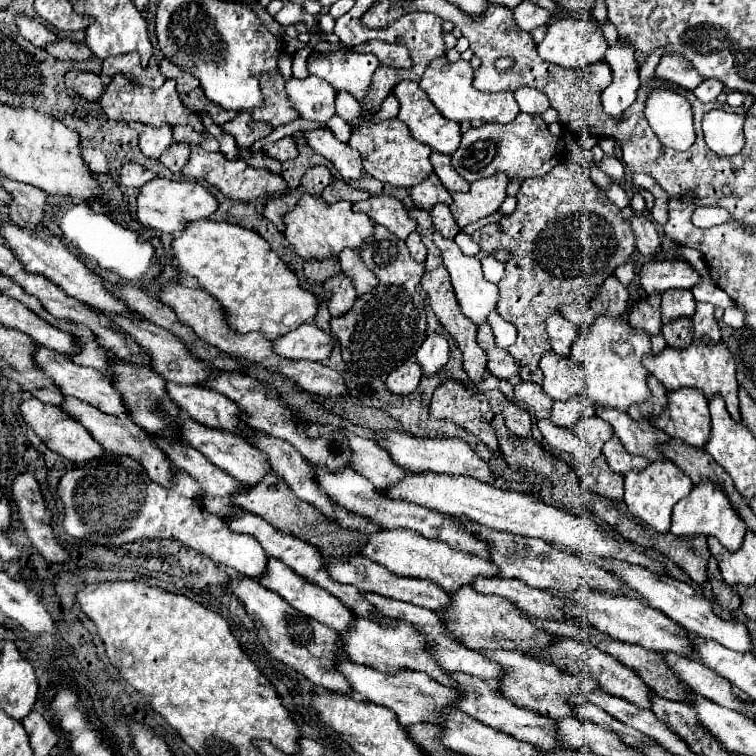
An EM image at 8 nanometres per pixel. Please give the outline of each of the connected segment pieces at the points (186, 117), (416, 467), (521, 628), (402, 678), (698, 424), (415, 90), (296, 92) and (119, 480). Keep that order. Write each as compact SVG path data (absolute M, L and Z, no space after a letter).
M114 75L112 83L106 87L100 105L104 109L104 113L114 119L114 121L138 121L144 125L152 125L152 127L160 127L164 123L168 125L190 125L194 131L204 133L204 125L200 121L198 115L190 113L178 99L176 93L176 81L168 79L160 89L150 89L150 87L140 87L136 83L132 83L130 79L126 79L124 75Z
M376 431L376 435L378 435L376 443L384 447L390 453L392 461L406 471L436 471L436 473L448 473L448 475L470 475L484 483L496 483L496 487L502 487L502 481L494 481L488 465L462 439L422 439L422 437L412 437L408 433L398 433L398 431Z
M460 587L450 593L450 607L436 613L448 623L448 633L456 635L464 647L472 649L506 649L532 655L530 649L538 649L554 639L542 629L536 629L514 603L496 595L480 595L472 587Z
M340 659L336 663L336 671L340 671L340 675L344 675L354 691L354 695L362 701L372 701L376 705L388 707L392 709L400 723L404 725L412 725L412 723L438 723L440 715L436 713L436 707L450 707L452 701L458 697L458 691L454 687L444 687L440 683L436 683L434 679L430 679L424 673L418 671L406 671L406 669L398 669L396 673L382 673L374 667L368 665L358 665L352 663L348 659Z
M678 389L668 393L668 407L656 415L654 425L682 443L704 449L710 439L708 399L698 389Z
M402 81L394 89L394 95L400 101L398 119L408 125L408 129L410 129L410 133L412 133L414 139L418 139L420 143L430 145L432 149L436 149L438 153L444 153L444 155L452 155L458 149L458 145L460 145L460 125L456 121L448 121L446 117L442 117L440 111L434 107L434 103L420 89L418 83L414 83L414 81Z
M292 77L290 81L286 81L286 93L292 101L292 107L300 113L302 119L318 119L320 123L328 123L336 115L336 91L330 87L328 81L320 77Z
M104 453L66 471L56 495L64 505L64 531L90 545L118 549L142 539L178 539L212 561L236 569L240 575L258 579L266 569L268 555L260 543L252 535L230 531L222 517L206 515L206 511L200 509L200 485L186 471L176 467L172 467L170 487L164 487L148 479L148 473L144 473L140 463L132 461L132 457Z

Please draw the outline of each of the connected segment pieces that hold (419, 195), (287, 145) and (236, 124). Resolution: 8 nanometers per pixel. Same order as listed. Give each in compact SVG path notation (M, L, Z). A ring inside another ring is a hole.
M434 173L420 185L412 187L410 197L418 209L426 209L426 211L430 211L436 203L444 203L444 205L452 203L450 193L444 189L444 185L440 183L440 179Z
M284 137L276 143L266 143L262 151L264 151L264 155L268 155L272 159L278 159L280 163L298 157L298 149L296 149L296 143L294 143L292 137Z
M248 111L238 113L236 119L224 123L222 129L236 139L238 147L252 147L254 141L264 139L272 133L272 127L268 123L256 123Z

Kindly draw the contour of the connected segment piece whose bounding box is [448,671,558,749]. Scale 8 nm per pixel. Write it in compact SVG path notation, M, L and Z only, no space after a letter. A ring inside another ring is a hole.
M448 673L452 675L452 679L456 679L456 683L460 683L458 691L460 691L460 703L456 703L456 709L464 711L466 715L472 715L476 721L488 725L488 727L494 727L498 731L504 731L516 739L524 739L540 749L556 749L556 741L554 741L554 721L544 717L544 715L538 715L534 711L528 711L528 709L522 709L510 701L506 701L494 687L494 683L490 681L484 681L484 679L476 679L474 675L464 675L464 673ZM540 735L544 737L544 741L540 739Z

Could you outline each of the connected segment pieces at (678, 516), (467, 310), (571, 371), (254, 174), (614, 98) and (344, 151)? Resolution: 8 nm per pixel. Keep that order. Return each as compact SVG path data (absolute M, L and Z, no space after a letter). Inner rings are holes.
M704 481L698 487L694 487L688 497L680 499L674 505L670 533L674 533L674 535L716 537L728 551L738 551L742 541L744 541L744 535L746 535L746 525L740 521L740 517L732 509L728 497L722 491L718 491L718 487L714 483Z
M434 231L434 243L436 247L442 251L444 255L444 265L450 273L450 279L452 279L452 287L454 287L454 295L456 295L456 301L458 301L458 307L460 311L474 323L474 325L482 325L488 321L488 315L498 307L498 299L500 299L500 293L498 293L498 287L490 281L484 279L482 275L482 269L480 269L480 261L476 257L466 257L460 247L450 241L450 239L444 239L438 231Z
M550 351L540 359L540 369L544 373L542 389L554 401L564 401L584 391L584 371L574 359Z
M190 145L190 159L184 165L182 175L204 179L204 181L216 185L224 197L228 197L232 201L242 201L242 203L250 203L262 195L278 195L278 193L288 191L288 185L282 179L282 175L274 175L264 169L252 169L248 163L244 163L244 159L228 161L222 153L208 153L200 145Z
M624 43L610 45L606 51L606 61L612 69L612 83L602 91L602 107L610 117L620 117L636 99L636 91L640 87L640 77L638 77L638 63L634 57L632 47L624 47Z
M316 129L308 131L306 135L308 145L322 157L334 163L334 167L340 171L344 179L360 179L364 177L364 165L360 159L360 153L346 143L340 143L330 129Z

